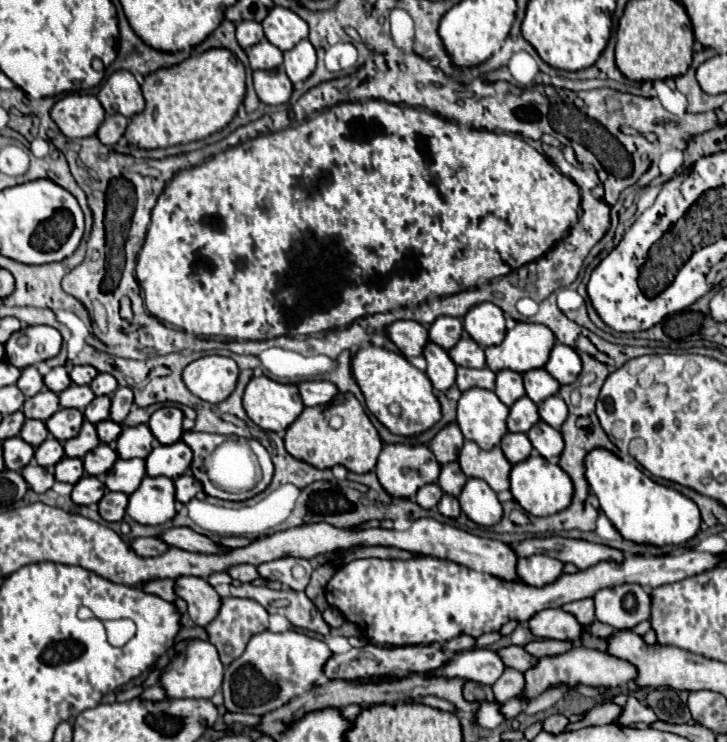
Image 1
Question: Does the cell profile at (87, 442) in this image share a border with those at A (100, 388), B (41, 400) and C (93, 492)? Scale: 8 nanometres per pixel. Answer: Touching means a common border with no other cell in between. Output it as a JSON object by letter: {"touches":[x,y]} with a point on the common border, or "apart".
{"A":"apart","B":"apart","C":"apart"}

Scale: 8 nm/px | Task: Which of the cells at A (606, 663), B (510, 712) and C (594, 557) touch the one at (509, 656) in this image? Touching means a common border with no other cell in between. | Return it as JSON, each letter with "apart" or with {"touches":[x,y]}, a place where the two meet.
{"A":{"touches":[533,666]},"B":"apart","C":"apart"}

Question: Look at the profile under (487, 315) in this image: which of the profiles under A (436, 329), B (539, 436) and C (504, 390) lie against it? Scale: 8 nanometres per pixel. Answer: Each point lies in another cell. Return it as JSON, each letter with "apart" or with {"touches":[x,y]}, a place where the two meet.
{"A":{"touches":[463,326]},"B":"apart","C":"apart"}

